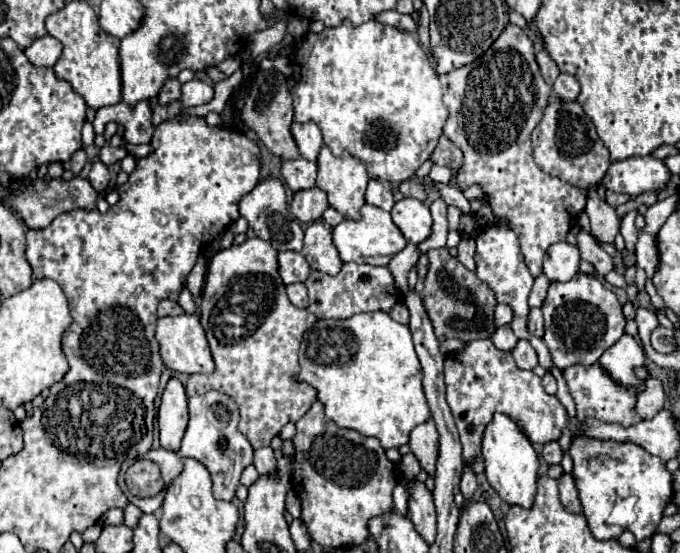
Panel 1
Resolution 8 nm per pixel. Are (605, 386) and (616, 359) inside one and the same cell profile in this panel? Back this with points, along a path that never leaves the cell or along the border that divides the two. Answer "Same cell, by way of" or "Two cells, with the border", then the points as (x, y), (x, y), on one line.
Two cells, with the border (597, 363), (602, 368), (605, 368), (614, 380), (627, 387), (636, 387), (641, 384), (640, 379), (636, 376), (635, 369), (637, 367), (646, 367)

